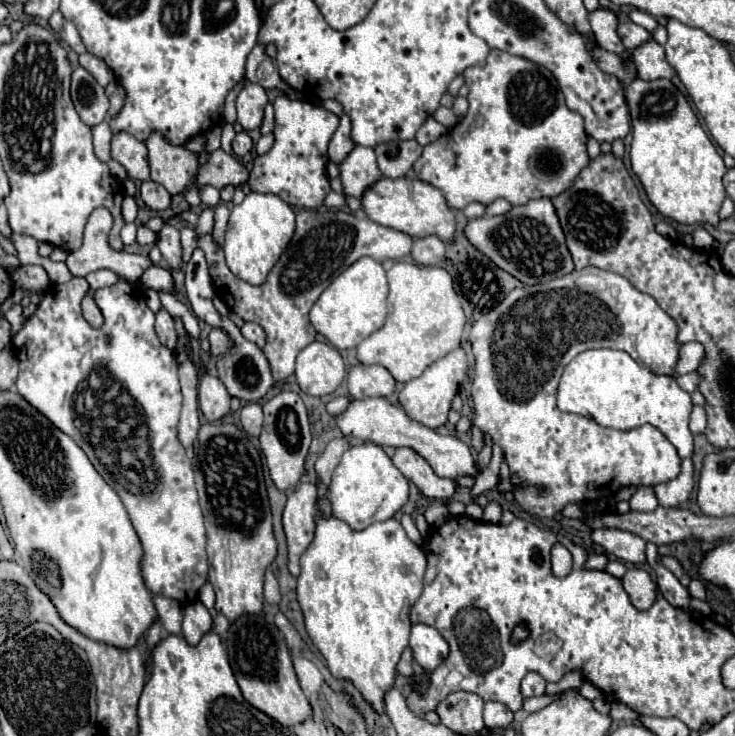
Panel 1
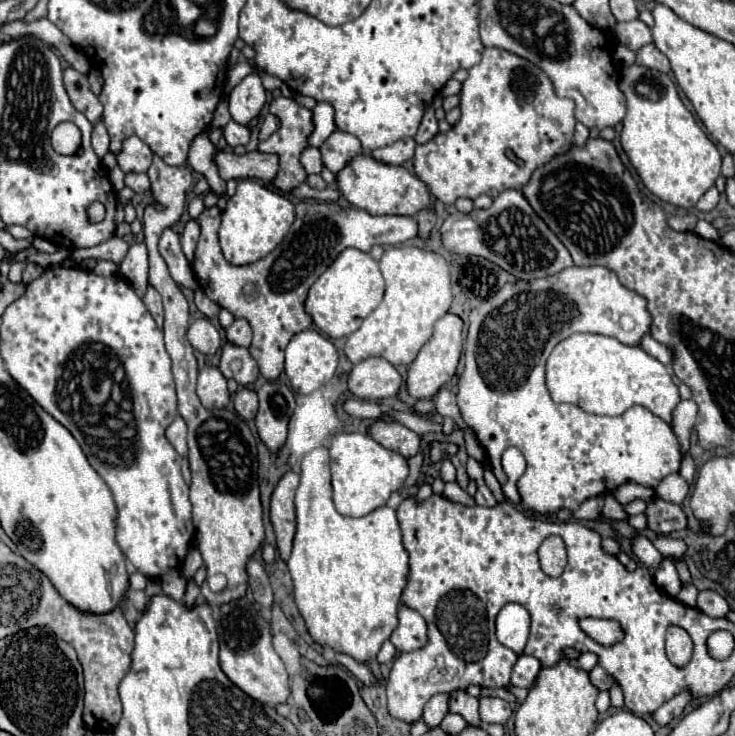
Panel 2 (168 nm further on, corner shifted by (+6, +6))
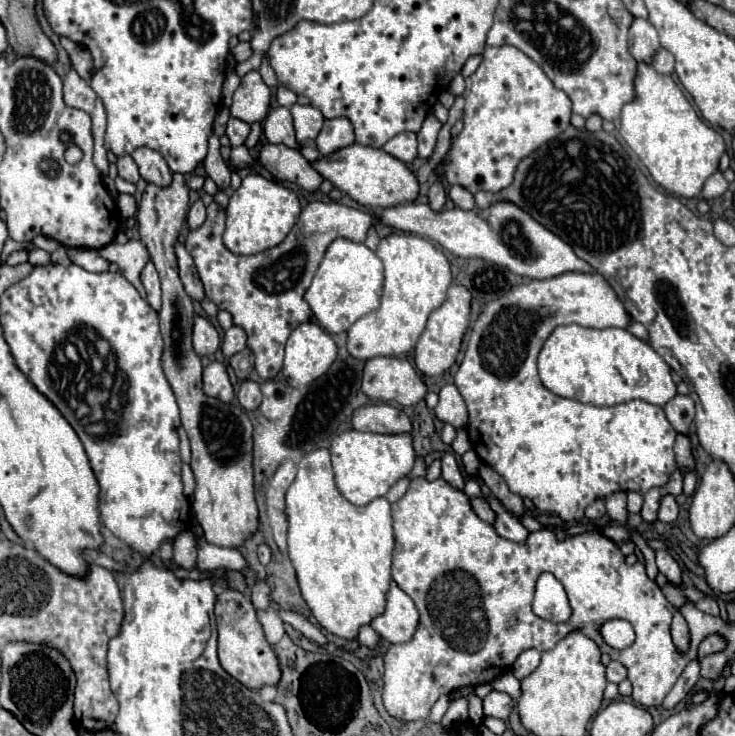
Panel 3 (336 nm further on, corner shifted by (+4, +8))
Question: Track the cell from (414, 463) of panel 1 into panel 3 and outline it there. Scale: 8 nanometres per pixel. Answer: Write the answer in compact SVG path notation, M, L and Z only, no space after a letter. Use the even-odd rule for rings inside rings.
M391 404L361 406L353 412L351 424L355 430L361 432L385 432L385 434L411 432L411 420L407 418L407 414Z

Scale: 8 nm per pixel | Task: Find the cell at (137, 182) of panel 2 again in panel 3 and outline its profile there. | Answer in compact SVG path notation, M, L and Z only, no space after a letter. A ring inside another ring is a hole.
M123 154L117 158L117 170L119 170L119 176L125 178L127 182L137 182L139 180L139 172L137 172L137 164L135 160L129 156L129 154Z

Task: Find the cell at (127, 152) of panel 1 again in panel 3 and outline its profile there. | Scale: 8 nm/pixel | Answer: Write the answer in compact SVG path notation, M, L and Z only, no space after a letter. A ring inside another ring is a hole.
M137 148L131 156L139 166L139 174L149 184L155 184L155 186L161 186L161 188L171 184L173 172L171 172L171 168L167 166L167 162L163 160L163 156L159 152L155 152L151 148Z

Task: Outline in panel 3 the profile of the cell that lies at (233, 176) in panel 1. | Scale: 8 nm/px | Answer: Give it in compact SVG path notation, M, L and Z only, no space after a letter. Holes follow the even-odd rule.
M267 144L259 154L259 162L281 182L293 182L309 192L315 192L323 178L309 162L301 156L299 150L287 148L285 144Z

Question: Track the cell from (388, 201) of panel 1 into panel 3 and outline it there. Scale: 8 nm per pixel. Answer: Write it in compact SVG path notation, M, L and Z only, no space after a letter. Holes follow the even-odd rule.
M351 144L335 150L329 156L319 156L311 164L325 180L337 186L341 192L349 194L355 202L371 208L387 208L401 202L413 202L419 194L419 182L415 174L395 156L389 156L381 148Z

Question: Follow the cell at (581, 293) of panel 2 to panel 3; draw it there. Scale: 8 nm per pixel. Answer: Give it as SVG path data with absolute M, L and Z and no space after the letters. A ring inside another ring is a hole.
M567 272L567 274L561 274L561 276L555 276L555 278L547 278L547 280L527 280L523 284L519 284L517 288L511 288L505 296L489 302L483 312L479 314L477 322L473 324L473 330L471 330L471 336L469 336L469 342L467 342L467 350L465 350L465 356L463 356L463 362L459 364L459 370L455 374L455 386L459 390L459 394L463 396L465 404L467 404L467 410L469 410L469 424L467 424L467 434L469 434L469 440L471 440L471 446L473 450L477 452L477 456L487 464L491 466L497 474L501 474L509 486L511 492L523 496L523 498L529 498L533 500L533 504L543 510L543 512L555 512L561 516L561 520L573 524L573 522L579 522L583 520L583 512L585 508L597 500L597 498L605 498L607 494L613 494L613 492L639 492L639 494L645 494L647 490L651 488L661 488L669 482L671 474L677 470L675 466L675 452L673 452L673 442L675 442L675 436L677 432L673 430L673 426L669 424L665 412L661 406L655 406L655 404L649 404L645 400L629 400L629 402L623 402L623 404L617 404L617 406L593 406L593 404L583 404L579 400L569 400L569 398L561 398L553 392L549 392L541 380L539 380L539 374L537 374L537 354L541 350L541 344L545 342L545 336L549 336L549 332L553 332L553 328L561 326L561 324L581 324L581 326L589 326L589 328L609 328L609 326L619 326L619 328L627 328L629 324L629 314L625 312L621 300L617 298L617 294L613 292L613 288L609 286L609 282L601 276L601 274L579 274L579 272Z

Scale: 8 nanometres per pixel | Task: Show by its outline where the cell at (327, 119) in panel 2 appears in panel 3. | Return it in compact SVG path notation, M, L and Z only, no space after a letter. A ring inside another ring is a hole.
M293 104L291 106L291 114L293 114L295 136L297 136L299 142L309 140L309 138L317 138L317 132L321 130L321 124L325 120L323 114L317 108Z

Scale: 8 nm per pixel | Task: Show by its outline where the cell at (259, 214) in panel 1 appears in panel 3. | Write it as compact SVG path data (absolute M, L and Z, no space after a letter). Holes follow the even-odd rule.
M247 174L241 186L233 192L227 206L227 228L223 234L225 246L233 254L259 254L267 248L277 246L285 240L289 230L295 226L299 218L301 206L297 194L273 180L267 180L259 174Z

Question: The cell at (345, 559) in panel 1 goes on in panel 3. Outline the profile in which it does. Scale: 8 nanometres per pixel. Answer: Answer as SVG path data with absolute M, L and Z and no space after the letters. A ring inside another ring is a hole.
M319 448L309 452L309 456L303 456L299 466L297 466L297 476L293 480L293 484L289 486L287 494L285 494L285 514L287 514L287 522L289 522L289 530L287 530L287 552L289 552L289 560L295 566L297 572L297 580L301 586L301 594L303 600L307 602L307 606L311 608L313 616L317 618L317 622L327 628L329 632L343 636L343 638L357 638L359 626L369 624L369 620L373 620L373 616L377 616L377 612L381 612L381 608L385 608L385 592L389 590L389 580L391 580L391 552L393 552L393 518L389 516L389 508L391 504L385 498L375 498L373 502L369 502L367 506L353 506L349 500L345 500L341 496L341 492L337 490L335 482L333 482L333 472L331 472L331 458L329 458L329 450L327 448Z

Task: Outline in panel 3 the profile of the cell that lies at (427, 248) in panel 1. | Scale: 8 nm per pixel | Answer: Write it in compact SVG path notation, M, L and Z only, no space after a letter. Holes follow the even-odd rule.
M435 180L433 186L429 188L429 206L433 210L441 210L443 204L445 204L445 188L439 180Z

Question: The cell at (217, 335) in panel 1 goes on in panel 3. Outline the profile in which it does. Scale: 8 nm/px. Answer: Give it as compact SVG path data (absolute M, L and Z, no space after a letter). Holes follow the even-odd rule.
M195 316L193 348L199 356L209 356L219 348L219 332L215 330L215 326L207 318Z

